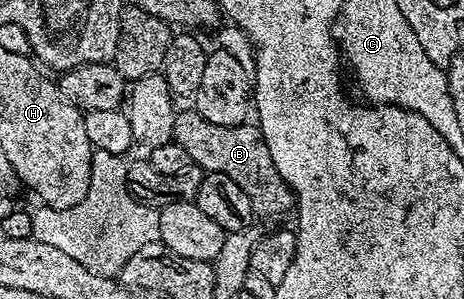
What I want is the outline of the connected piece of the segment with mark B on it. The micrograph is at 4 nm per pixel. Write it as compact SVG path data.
M193 109L179 110L174 117L173 142L179 143L188 152L193 166L202 168L206 173L224 173L224 177L236 181L236 185L240 185L240 189L244 189L244 193L248 193L248 201L252 201L255 216L286 215L289 211L291 214L295 210L294 190L286 184L284 177L276 169L272 153L268 153L268 145L264 141L262 130L253 122L247 121L235 127L232 125L212 125L212 121L200 117L198 111Z

